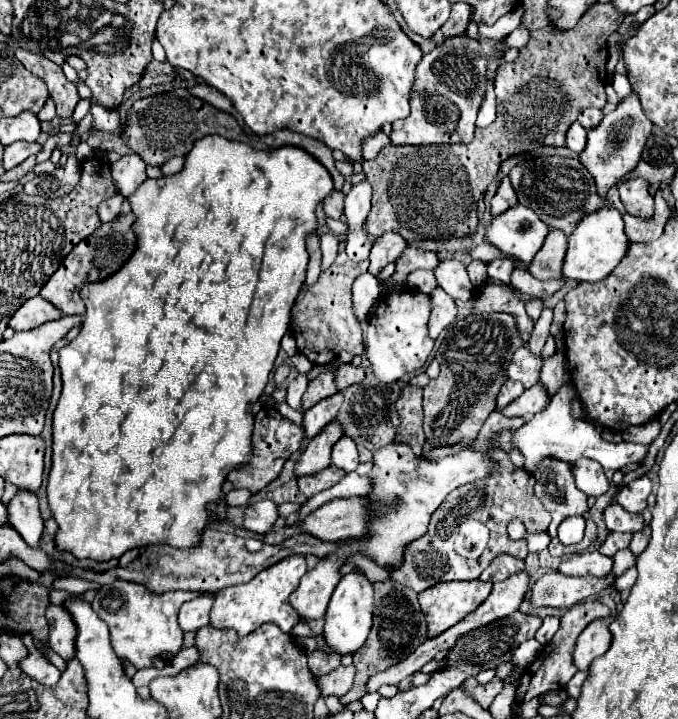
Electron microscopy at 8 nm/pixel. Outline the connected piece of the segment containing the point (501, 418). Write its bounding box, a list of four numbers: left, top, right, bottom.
[477,409,525,439]

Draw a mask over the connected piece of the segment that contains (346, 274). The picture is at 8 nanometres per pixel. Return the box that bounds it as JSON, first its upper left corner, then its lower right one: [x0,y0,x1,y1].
[293,242,369,365]

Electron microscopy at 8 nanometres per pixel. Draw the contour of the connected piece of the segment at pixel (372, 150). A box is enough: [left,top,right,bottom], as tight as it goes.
[365,131,391,159]

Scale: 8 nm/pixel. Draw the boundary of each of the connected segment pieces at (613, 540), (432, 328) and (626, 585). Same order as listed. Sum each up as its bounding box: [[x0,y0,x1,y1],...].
[[599,533,631,557],[429,287,457,339],[615,567,637,591]]

